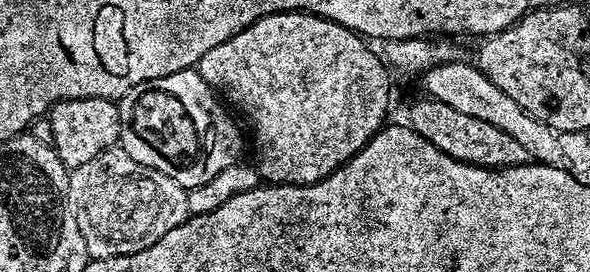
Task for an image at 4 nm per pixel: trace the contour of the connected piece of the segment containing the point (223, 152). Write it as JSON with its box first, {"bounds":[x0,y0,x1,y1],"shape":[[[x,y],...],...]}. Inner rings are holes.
{"bounds":[155,69,245,190],"shape":[[[198,69],[182,70],[181,72],[173,72],[169,76],[155,78],[155,86],[163,86],[165,90],[171,90],[171,92],[175,90],[175,94],[177,94],[179,98],[183,98],[183,104],[185,104],[185,106],[189,108],[189,112],[193,114],[193,118],[195,118],[195,122],[197,122],[197,128],[207,128],[203,136],[209,136],[209,138],[207,138],[207,144],[211,144],[211,148],[205,150],[207,154],[201,154],[199,162],[195,162],[191,170],[179,170],[177,174],[172,176],[173,180],[177,180],[177,184],[181,184],[187,190],[192,190],[201,184],[205,184],[209,180],[213,180],[213,176],[217,176],[217,172],[222,172],[224,168],[229,168],[229,164],[240,161],[237,156],[237,150],[245,150],[245,140],[243,140],[238,133],[239,126],[231,119],[232,111],[224,105],[220,95],[214,90],[205,90],[205,88],[211,88],[211,85],[199,74]],[[219,132],[221,132],[223,148],[217,148],[217,146],[215,146],[215,138],[217,138],[217,142],[219,142],[219,136],[215,136],[215,134],[219,134]]]}

